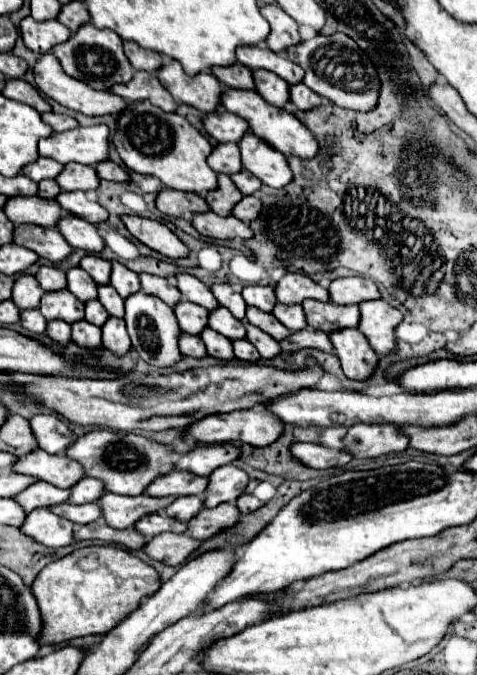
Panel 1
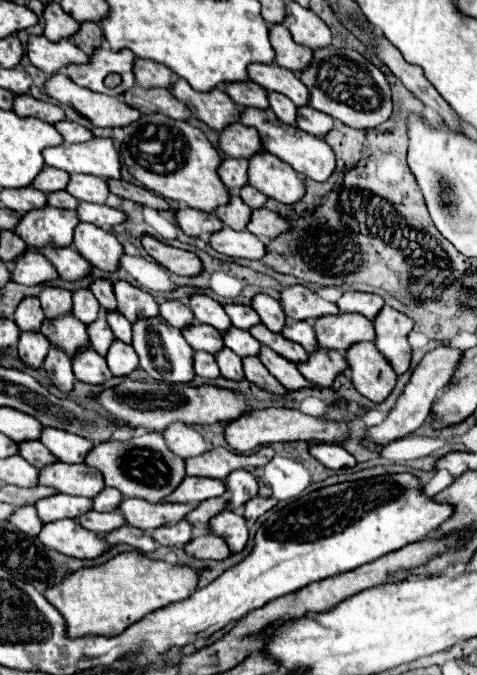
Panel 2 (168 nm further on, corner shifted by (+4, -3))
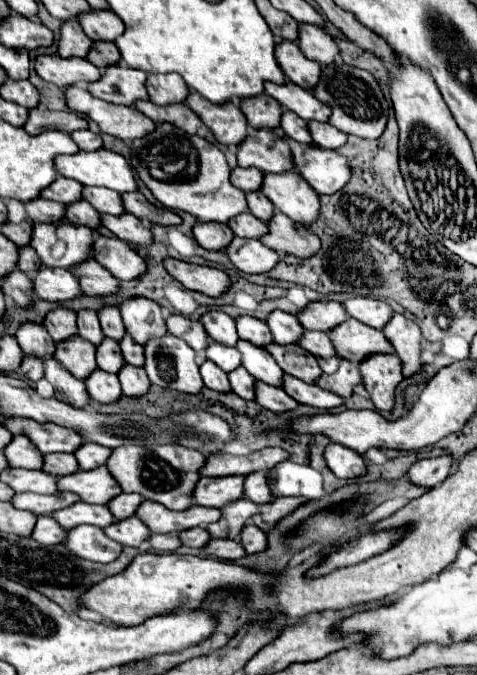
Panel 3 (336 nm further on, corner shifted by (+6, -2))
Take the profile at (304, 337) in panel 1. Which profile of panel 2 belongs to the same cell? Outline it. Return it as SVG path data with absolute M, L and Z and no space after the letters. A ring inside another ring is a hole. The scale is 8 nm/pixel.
M316 349L316 353L308 355L308 365L298 365L298 371L312 383L320 387L332 387L334 379L348 369L344 353Z

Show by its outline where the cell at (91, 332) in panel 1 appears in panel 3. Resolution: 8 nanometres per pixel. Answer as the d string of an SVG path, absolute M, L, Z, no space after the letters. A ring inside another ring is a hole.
M98 368L98 372L92 372L84 380L84 384L86 384L86 392L96 402L108 404L108 402L116 402L122 396L118 376L116 374L110 374L110 372L102 372L100 368Z

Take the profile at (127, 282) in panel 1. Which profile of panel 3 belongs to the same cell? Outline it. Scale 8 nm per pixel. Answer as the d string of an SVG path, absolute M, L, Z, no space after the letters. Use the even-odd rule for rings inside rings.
M134 296L120 304L120 314L126 326L126 332L138 342L146 344L152 336L166 334L166 322L160 314L160 306L154 300Z

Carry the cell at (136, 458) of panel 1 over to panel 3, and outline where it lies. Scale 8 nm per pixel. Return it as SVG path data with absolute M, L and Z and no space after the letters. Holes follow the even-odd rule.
M154 444L152 450L144 446L122 446L112 450L106 468L114 480L118 480L124 492L142 494L144 498L160 502L170 510L186 510L194 504L192 490L200 478L198 470L202 468L204 460L206 458L198 450L182 448L180 444Z

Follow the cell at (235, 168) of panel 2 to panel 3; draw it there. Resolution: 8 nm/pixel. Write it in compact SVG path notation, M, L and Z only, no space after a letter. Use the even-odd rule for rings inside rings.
M234 168L230 174L230 180L236 188L240 188L242 192L254 192L260 190L262 186L262 172L258 172L258 168Z

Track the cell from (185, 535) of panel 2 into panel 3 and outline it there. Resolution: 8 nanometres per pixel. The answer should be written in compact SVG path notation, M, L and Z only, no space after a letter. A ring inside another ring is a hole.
M188 528L186 532L180 532L178 538L182 540L184 546L192 546L192 548L202 548L202 544L206 544L210 540L210 534L204 528Z

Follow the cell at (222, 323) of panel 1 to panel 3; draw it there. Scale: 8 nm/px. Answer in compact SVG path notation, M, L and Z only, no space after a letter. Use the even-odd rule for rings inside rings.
M238 340L236 350L242 356L242 366L258 380L272 384L272 386L282 386L282 368L278 368L274 356L266 352L264 348L258 348L250 344L248 340Z

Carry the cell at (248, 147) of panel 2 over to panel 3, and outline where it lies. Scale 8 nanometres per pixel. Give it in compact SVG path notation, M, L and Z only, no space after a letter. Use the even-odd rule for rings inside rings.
M256 130L254 136L236 146L238 166L254 166L262 172L292 170L292 156L288 144L272 130Z

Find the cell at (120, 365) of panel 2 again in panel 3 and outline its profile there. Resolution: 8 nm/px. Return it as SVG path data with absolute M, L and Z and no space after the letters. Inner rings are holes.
M124 364L118 370L118 380L120 380L122 392L126 396L142 396L142 394L146 394L146 390L150 386L150 380L148 380L144 368L134 368L130 364Z

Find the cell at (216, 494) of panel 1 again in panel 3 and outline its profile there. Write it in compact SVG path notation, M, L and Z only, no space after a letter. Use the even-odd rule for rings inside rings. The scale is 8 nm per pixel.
M252 472L244 478L244 496L248 500L254 500L256 504L266 504L272 500L264 472Z

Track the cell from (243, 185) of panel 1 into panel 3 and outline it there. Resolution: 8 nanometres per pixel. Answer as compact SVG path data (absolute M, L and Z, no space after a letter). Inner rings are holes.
M262 192L246 194L246 202L248 202L248 210L250 210L256 218L260 218L260 220L264 220L264 222L268 222L268 220L272 218L274 206L272 206L270 200L266 200L266 196L264 196Z

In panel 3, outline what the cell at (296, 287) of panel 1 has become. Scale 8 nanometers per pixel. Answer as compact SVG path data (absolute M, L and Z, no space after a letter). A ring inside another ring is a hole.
M310 302L304 310L296 314L298 322L306 330L322 330L328 332L334 326L342 324L346 320L346 310L340 302Z

